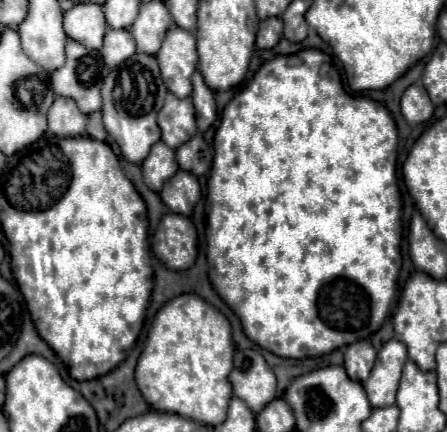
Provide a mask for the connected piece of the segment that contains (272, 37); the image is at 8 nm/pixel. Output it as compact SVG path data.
M272 16L260 20L260 30L256 36L256 46L258 48L274 48L282 36L282 20Z

